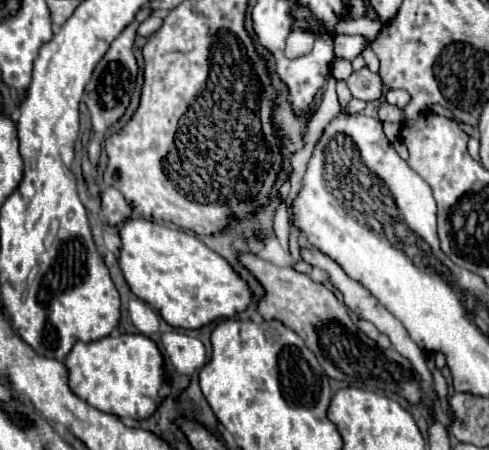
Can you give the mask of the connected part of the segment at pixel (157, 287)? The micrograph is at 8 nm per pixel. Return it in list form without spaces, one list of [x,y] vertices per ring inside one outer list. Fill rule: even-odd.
[[[144,218],[120,224],[122,248],[118,264],[134,292],[174,328],[196,330],[218,318],[232,318],[246,310],[250,290],[232,266],[198,238]]]

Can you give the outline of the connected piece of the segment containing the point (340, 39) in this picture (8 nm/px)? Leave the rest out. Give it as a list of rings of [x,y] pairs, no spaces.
[[[341,35],[334,36],[334,52],[335,56],[352,60],[358,54],[362,54],[362,50],[368,46],[370,42],[359,35]]]

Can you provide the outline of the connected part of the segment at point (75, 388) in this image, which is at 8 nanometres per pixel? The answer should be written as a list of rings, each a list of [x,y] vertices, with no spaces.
[[[142,334],[106,336],[96,342],[76,342],[64,358],[70,390],[90,402],[92,408],[118,418],[142,420],[156,412],[160,404],[158,388],[164,382],[162,354],[158,346]]]

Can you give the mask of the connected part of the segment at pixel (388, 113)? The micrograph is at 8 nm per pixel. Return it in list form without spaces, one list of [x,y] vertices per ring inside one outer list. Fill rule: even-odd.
[[[382,102],[380,108],[378,108],[378,118],[382,122],[402,122],[404,116],[402,116],[402,110],[398,106],[390,106],[388,102]]]

